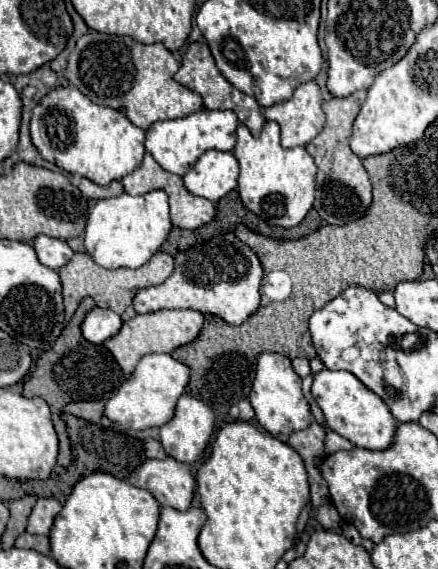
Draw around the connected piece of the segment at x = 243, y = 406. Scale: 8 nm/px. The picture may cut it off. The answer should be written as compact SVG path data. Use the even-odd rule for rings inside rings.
M240 400L238 404L234 404L230 408L230 416L236 420L246 420L246 422L254 420L254 408L252 408L250 400Z

